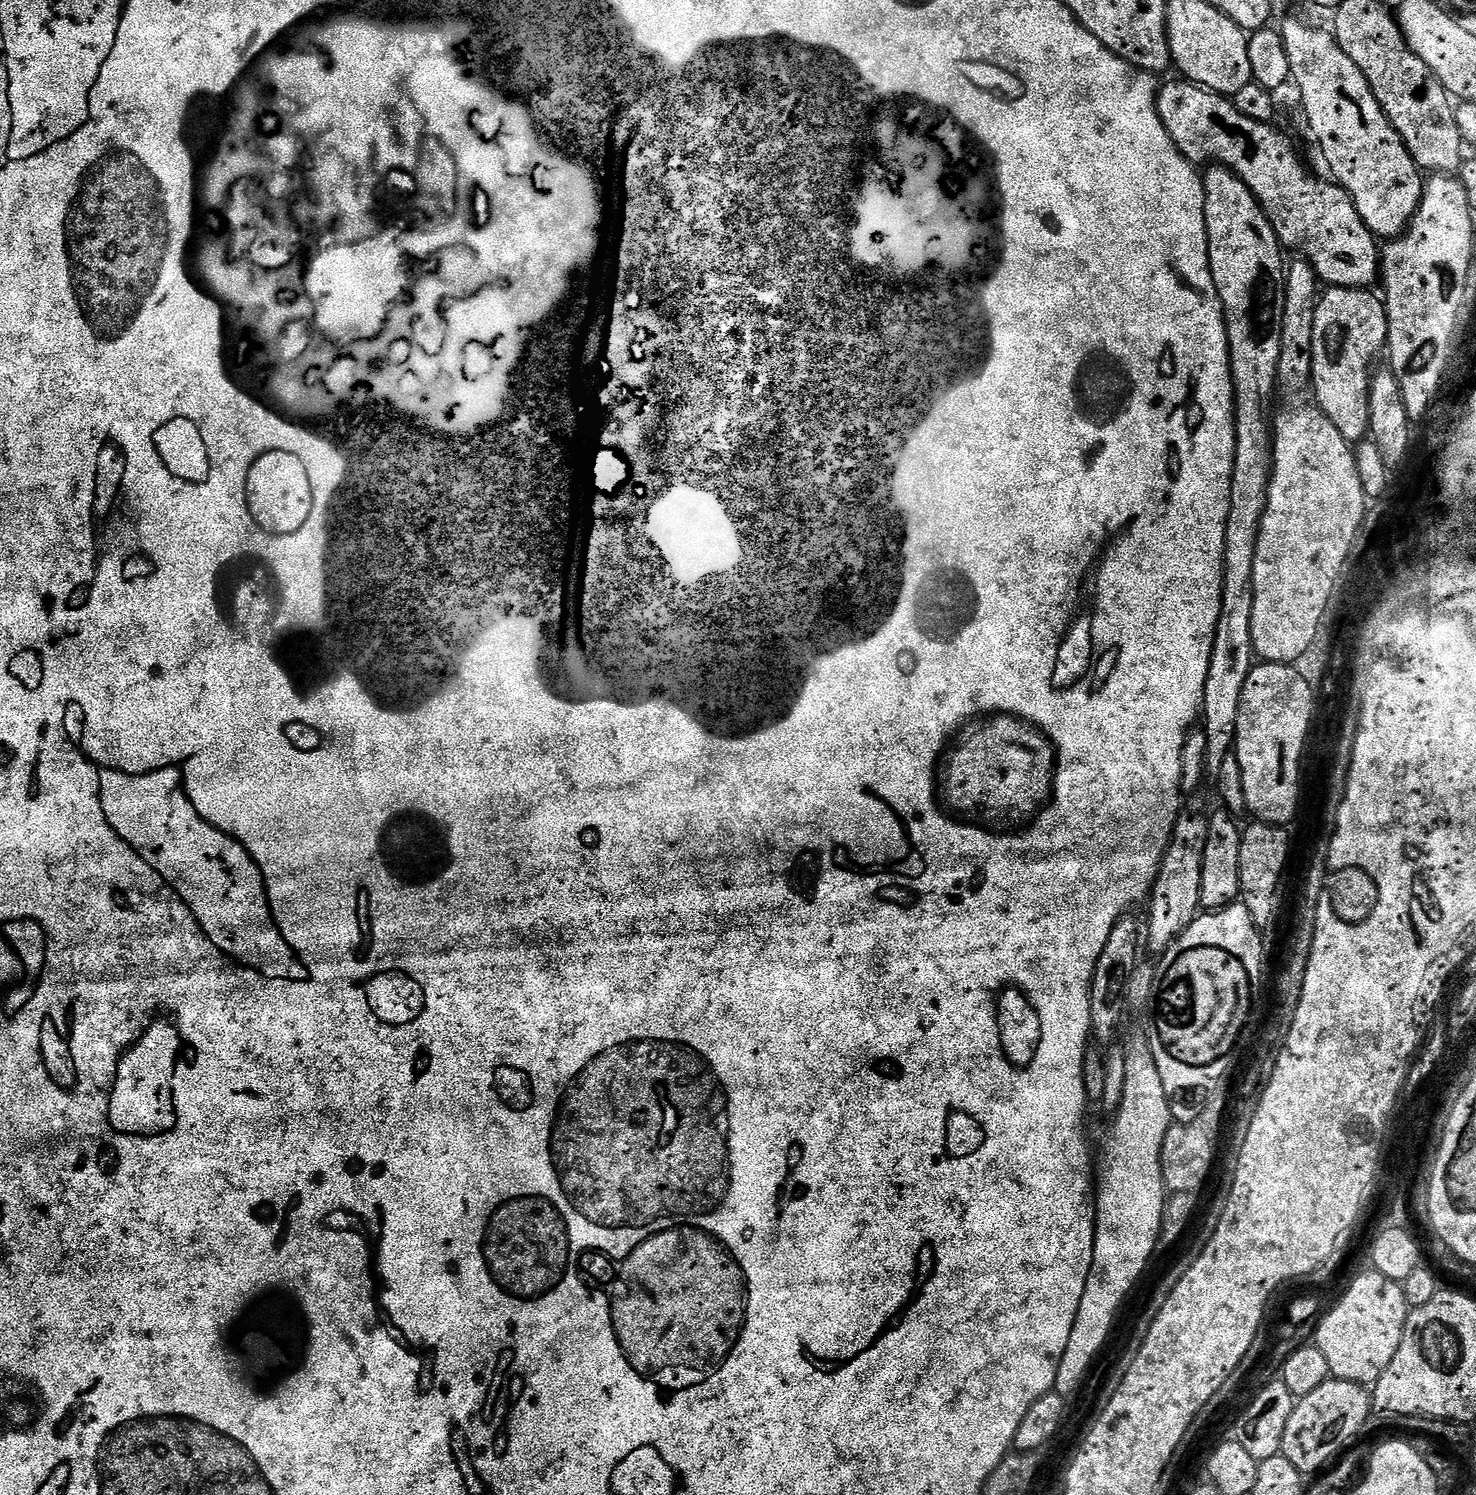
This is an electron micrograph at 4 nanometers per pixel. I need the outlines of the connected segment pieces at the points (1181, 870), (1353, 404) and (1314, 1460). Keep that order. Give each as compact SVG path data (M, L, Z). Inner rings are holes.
M1177 819L1172 830L1171 839L1168 841L1168 849L1164 851L1164 857L1160 863L1160 869L1156 871L1156 881L1152 884L1151 893L1146 901L1148 908L1148 948L1155 954L1163 953L1165 948L1174 944L1178 937L1191 926L1201 911L1200 886L1202 882L1202 850L1204 849L1205 825L1196 820Z
M1329 287L1327 291L1316 302L1310 388L1316 391L1315 403L1320 411L1338 426L1338 434L1350 442L1359 442L1369 435L1370 373L1376 355L1385 351L1388 342L1388 315L1383 299L1372 290Z
M1330 1378L1318 1386L1318 1390L1310 1390L1310 1394L1297 1399L1290 1422L1286 1422L1286 1434L1282 1438L1280 1451L1287 1460L1294 1462L1298 1471L1319 1473L1327 1460L1335 1461L1345 1451L1343 1448L1363 1430L1368 1411L1373 1411L1373 1408L1369 1389L1365 1385Z

